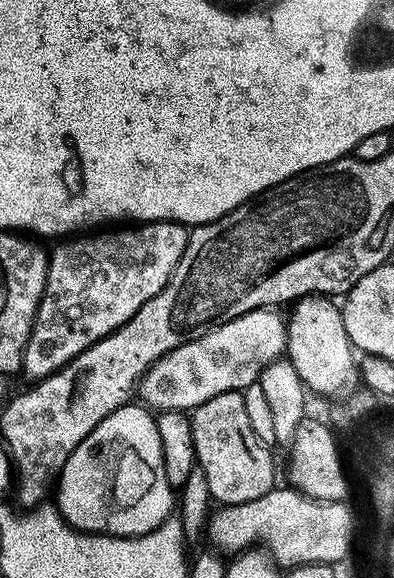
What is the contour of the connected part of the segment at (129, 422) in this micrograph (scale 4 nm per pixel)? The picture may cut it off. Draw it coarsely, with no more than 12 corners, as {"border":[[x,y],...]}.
{"border":[[129,402],[76,447],[65,524],[141,536],[173,515],[156,419]]}

